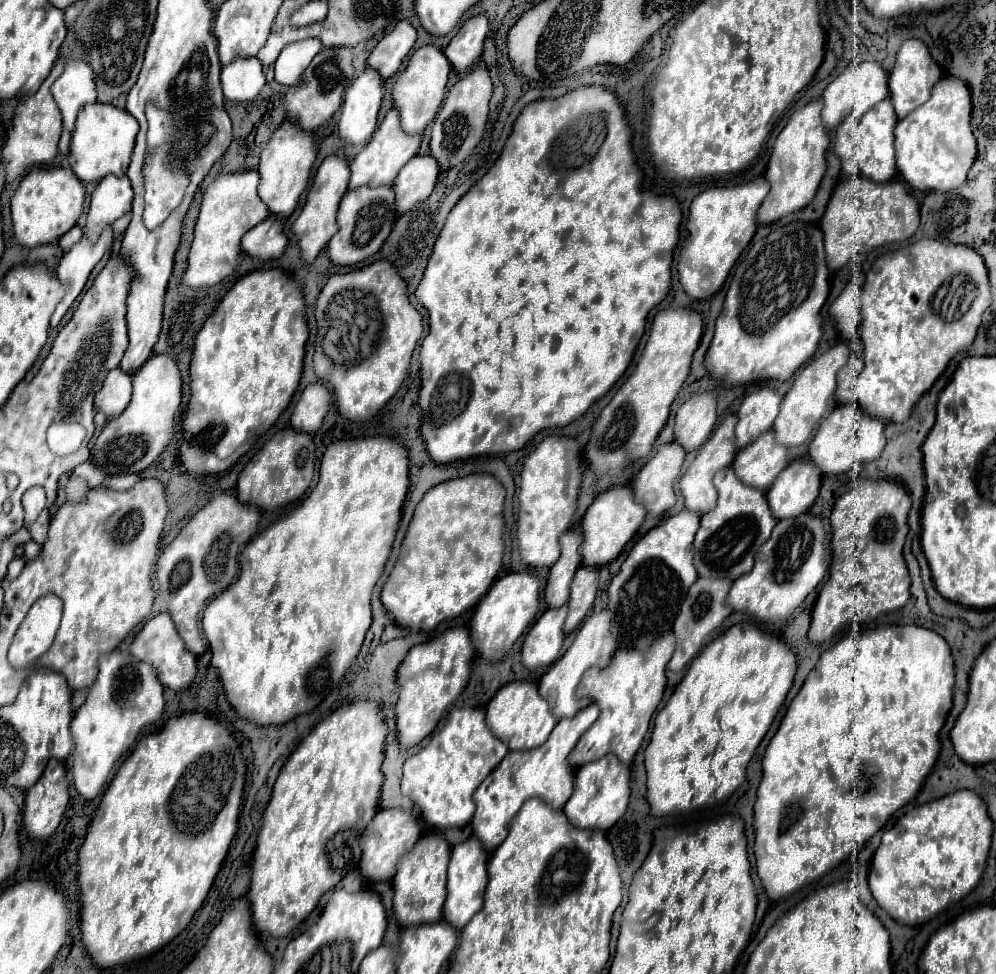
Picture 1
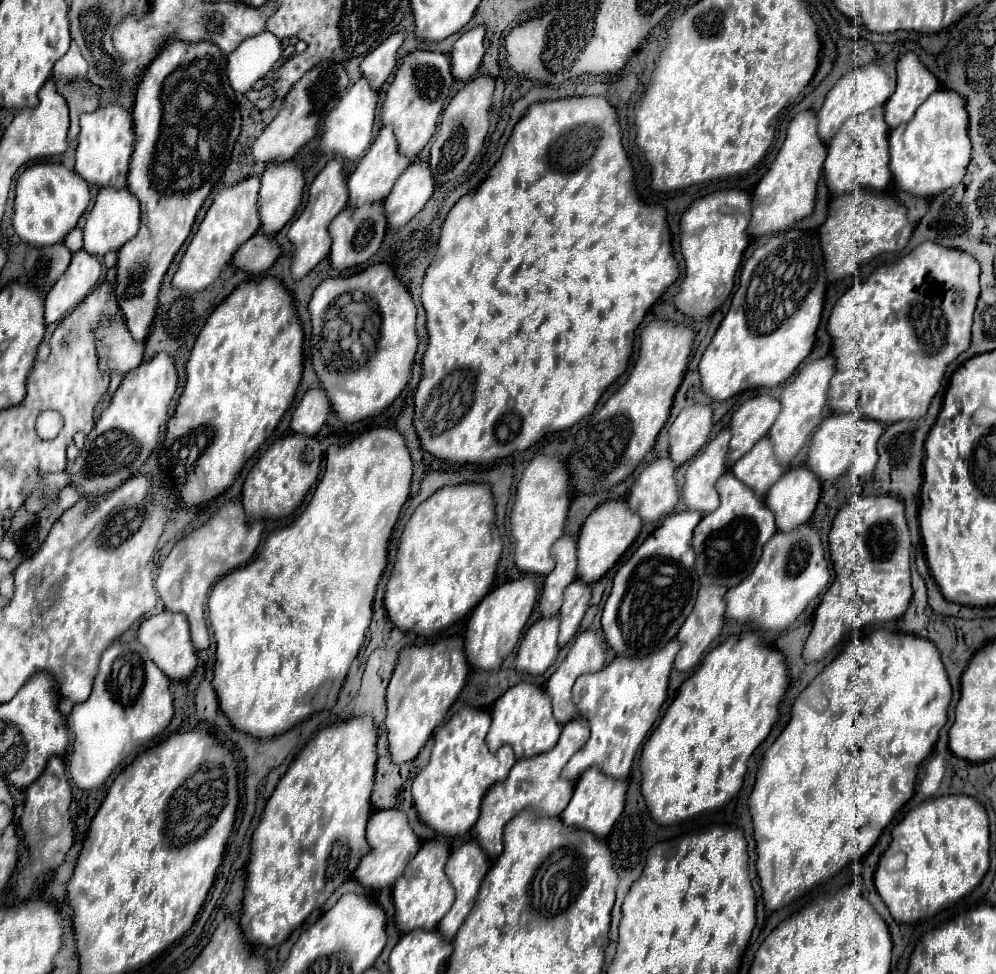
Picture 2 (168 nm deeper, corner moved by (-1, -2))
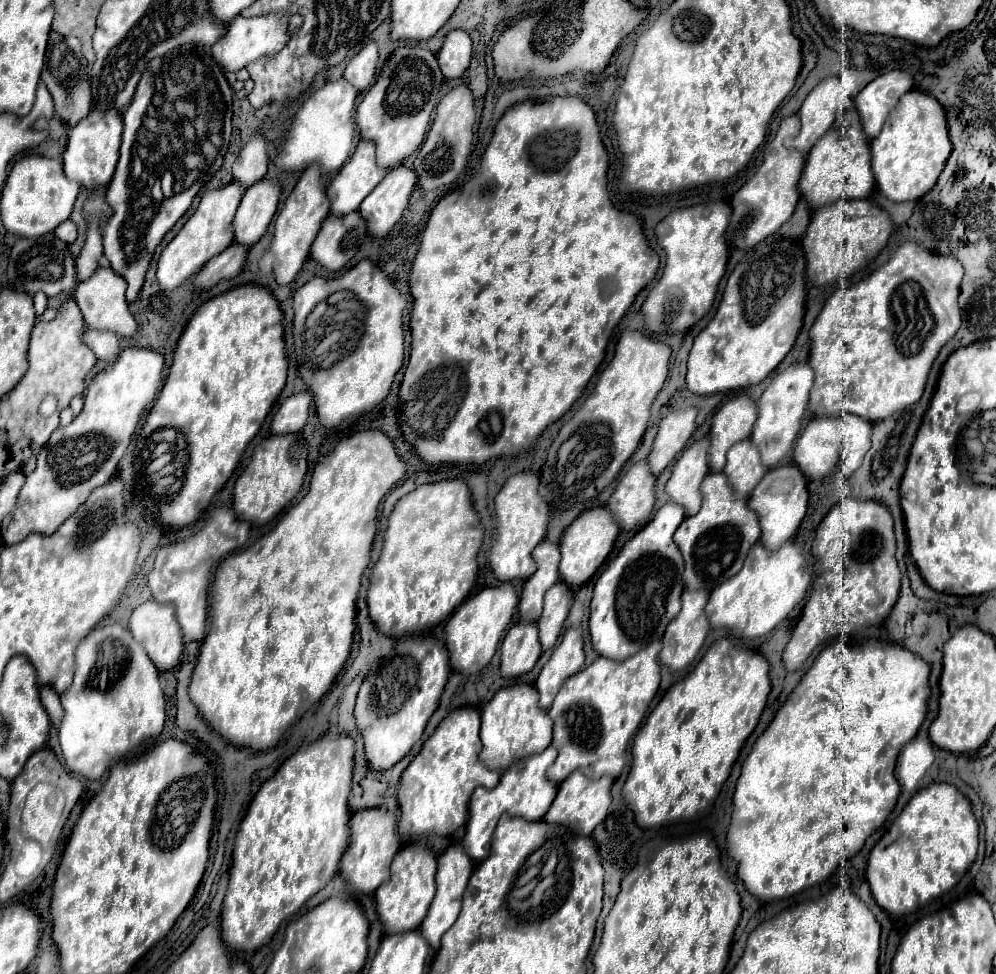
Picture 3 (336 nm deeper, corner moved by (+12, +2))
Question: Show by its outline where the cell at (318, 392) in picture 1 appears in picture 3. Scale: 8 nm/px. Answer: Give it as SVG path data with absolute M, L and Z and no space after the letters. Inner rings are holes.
M299 392L289 396L277 410L271 422L271 432L273 434L291 434L299 432L309 416L309 404L311 404L311 392Z

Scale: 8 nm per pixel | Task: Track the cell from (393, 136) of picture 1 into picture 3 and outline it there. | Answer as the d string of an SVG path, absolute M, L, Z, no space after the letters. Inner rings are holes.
M361 140L351 160L341 168L327 188L331 214L345 216L355 212L363 198L383 180L385 174L387 170L379 168L375 162L375 144Z

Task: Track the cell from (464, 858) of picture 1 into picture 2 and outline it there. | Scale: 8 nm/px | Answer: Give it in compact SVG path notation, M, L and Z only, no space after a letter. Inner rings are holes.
M474 840L462 844L460 848L456 848L456 850L452 852L452 856L450 856L450 860L448 860L448 864L446 864L446 872L448 872L448 878L450 878L450 882L452 882L452 886L454 886L456 898L454 898L454 904L452 904L450 912L448 912L448 914L440 920L440 924L438 924L438 932L440 932L444 938L452 940L452 938L456 936L456 932L460 930L460 926L464 924L466 916L470 914L470 910L472 910L474 904L476 904L480 886L482 886L484 876L486 876L488 870L490 870L488 856L486 856L486 852L484 852Z

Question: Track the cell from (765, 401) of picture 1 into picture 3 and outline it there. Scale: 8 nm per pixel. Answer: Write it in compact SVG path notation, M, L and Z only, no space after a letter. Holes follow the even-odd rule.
M745 394L729 400L725 406L717 410L709 432L711 446L707 450L707 462L711 472L721 472L725 466L727 450L733 444L747 440L751 436L755 416L757 416L755 402Z

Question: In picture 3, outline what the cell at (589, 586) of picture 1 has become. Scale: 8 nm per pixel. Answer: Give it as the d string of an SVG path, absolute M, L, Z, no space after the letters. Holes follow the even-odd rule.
M557 582L547 594L545 594L545 606L543 606L543 614L537 622L539 628L539 642L543 646L543 650L553 648L553 644L559 638L561 626L569 614L573 596L571 596L571 588L563 582Z

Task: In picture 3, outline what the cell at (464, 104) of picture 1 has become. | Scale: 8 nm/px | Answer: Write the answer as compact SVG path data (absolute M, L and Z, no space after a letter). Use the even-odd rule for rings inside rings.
M465 84L455 86L437 106L435 120L423 142L417 158L415 158L415 172L417 172L417 186L423 190L435 190L451 184L467 166L471 144L473 144L473 124L475 124L475 104L473 94Z

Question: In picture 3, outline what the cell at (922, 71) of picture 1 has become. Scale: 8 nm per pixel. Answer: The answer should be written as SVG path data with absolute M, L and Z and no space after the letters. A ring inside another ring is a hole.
M893 70L877 76L869 82L855 98L855 108L863 122L867 138L879 136L889 112L895 108L899 98L913 88L913 78L907 72Z

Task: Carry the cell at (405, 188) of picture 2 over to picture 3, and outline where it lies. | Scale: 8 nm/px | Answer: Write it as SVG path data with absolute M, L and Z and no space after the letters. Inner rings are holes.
M399 166L389 170L375 190L361 202L359 212L365 218L367 232L371 236L387 236L387 232L403 216L415 184L417 174L407 166Z

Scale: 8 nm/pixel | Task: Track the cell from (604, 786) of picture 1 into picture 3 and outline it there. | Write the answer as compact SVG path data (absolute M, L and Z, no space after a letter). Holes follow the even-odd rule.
M575 770L563 784L559 784L559 792L543 820L547 824L563 824L579 836L591 836L591 832L607 816L607 810L611 806L611 794L609 794L611 784L613 784L613 778L609 776L593 780L593 778L587 778L583 772Z

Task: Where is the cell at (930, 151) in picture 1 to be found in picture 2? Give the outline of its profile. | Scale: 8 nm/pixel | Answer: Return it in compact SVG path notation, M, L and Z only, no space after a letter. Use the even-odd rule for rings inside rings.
M940 88L916 110L914 118L890 132L890 170L894 182L914 196L934 196L956 186L970 164L972 144L964 96Z

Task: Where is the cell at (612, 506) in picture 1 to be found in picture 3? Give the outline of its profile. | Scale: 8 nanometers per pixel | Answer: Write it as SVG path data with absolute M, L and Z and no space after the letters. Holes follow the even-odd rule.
M601 506L591 508L591 510L585 510L581 516L577 516L575 522L565 530L561 544L559 544L559 548L561 548L561 564L559 564L561 580L569 586L585 584L609 556L609 552L615 544L617 532L619 532L619 526L615 524L615 520L611 520L611 512L607 512L607 508L601 508Z

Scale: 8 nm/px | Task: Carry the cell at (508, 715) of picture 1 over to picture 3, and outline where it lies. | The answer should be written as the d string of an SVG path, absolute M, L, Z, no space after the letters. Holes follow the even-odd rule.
M515 684L501 688L493 700L481 710L481 760L487 768L505 772L513 762L539 754L551 744L553 722L537 704L539 692L531 684Z

